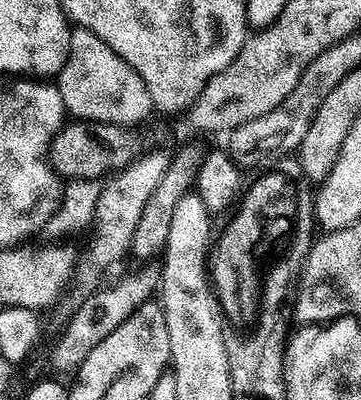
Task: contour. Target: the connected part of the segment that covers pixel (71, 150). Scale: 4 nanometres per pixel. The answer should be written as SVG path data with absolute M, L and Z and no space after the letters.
M69 121L52 141L50 161L61 179L99 178L119 172L138 157L136 138L127 126L105 122Z

